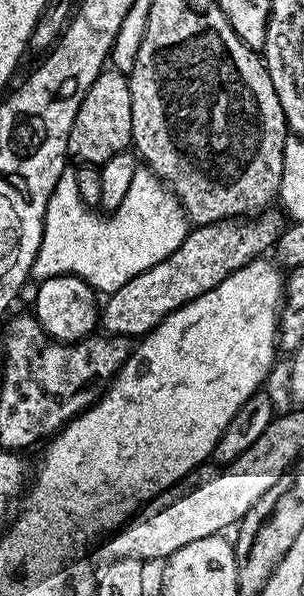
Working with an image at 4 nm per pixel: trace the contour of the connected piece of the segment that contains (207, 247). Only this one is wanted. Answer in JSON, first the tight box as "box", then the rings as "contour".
{"box":[100,209,284,337],"contour":[[[267,209],[253,217],[222,219],[218,223],[204,223],[195,226],[178,246],[176,253],[164,261],[144,269],[132,281],[120,285],[120,289],[109,292],[110,299],[101,304],[100,327],[107,335],[128,335],[141,337],[150,332],[164,317],[176,309],[192,302],[196,297],[208,293],[224,277],[236,273],[245,263],[265,256],[266,250],[277,244],[283,230],[284,215],[281,210]]]}

